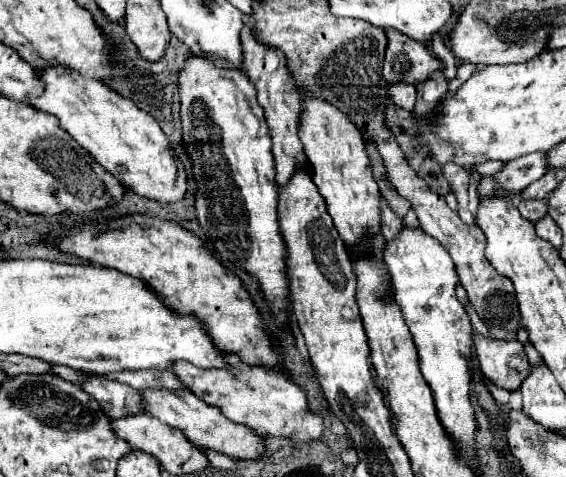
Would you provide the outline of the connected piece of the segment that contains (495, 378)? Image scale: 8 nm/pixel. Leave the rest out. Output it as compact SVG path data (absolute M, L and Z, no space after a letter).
M474 334L474 354L482 374L496 386L516 390L530 374L530 364L518 340L496 340Z

